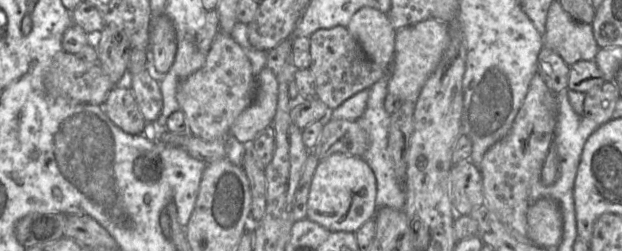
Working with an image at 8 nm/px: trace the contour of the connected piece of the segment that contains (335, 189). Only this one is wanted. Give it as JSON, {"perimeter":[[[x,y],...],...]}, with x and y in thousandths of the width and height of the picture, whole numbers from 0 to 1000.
{"perimeter":[[[534,614],[516,637],[505,685],[495,805],[494,865],[529,920],[572,928],[606,845],[605,705],[582,625]]]}

